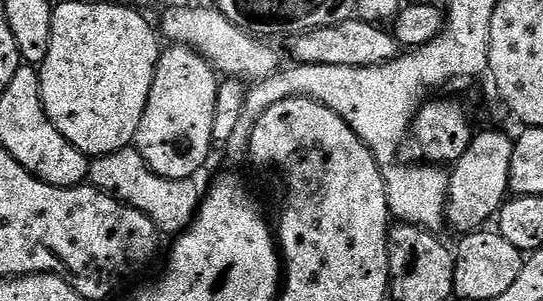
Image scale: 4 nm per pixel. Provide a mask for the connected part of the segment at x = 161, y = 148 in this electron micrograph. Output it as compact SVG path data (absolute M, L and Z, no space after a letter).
M172 45L161 50L154 73L146 113L138 125L134 146L155 175L167 179L191 179L199 176L208 154L214 150L214 105L220 88L217 72L197 51Z

